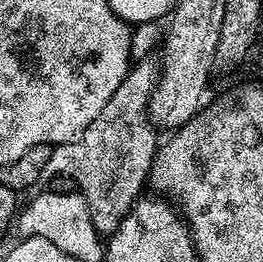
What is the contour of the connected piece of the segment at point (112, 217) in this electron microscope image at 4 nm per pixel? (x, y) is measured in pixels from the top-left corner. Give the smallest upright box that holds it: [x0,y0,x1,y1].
[43,56,161,234]

